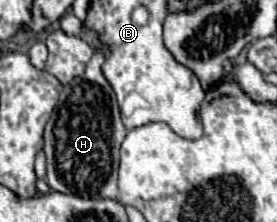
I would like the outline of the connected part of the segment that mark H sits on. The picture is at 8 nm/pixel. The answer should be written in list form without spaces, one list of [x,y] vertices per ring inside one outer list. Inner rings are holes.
[[[98,48],[92,60],[86,66],[84,78],[74,78],[70,86],[64,86],[60,92],[58,106],[54,108],[46,130],[44,130],[44,152],[48,158],[46,182],[52,190],[62,194],[74,194],[82,198],[118,198],[118,148],[126,136],[126,128],[120,120],[118,102],[114,98],[114,90],[102,74],[102,62],[106,60],[106,52]]]

